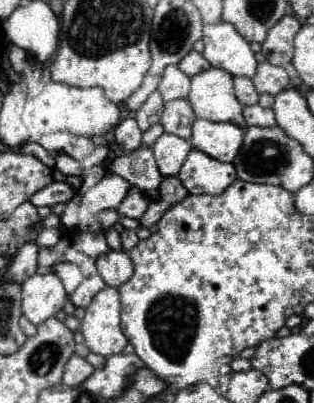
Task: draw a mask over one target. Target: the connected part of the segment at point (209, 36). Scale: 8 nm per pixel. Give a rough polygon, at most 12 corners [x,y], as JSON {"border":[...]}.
{"border":[[231,24],[203,28],[203,56],[231,76],[255,76],[255,54]]}

